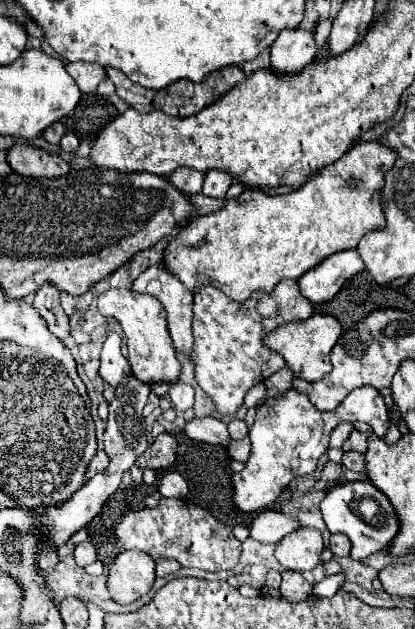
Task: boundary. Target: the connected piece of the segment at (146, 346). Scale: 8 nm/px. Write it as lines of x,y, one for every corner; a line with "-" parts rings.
116,287
116,289
108,289
98,297
98,311
104,317
114,317
120,323
128,339
128,363
132,367
132,373
138,379
142,379
148,385
160,383
160,381
166,381
166,383
178,381
180,361
172,347
166,311
160,303
156,303
156,299
126,287

